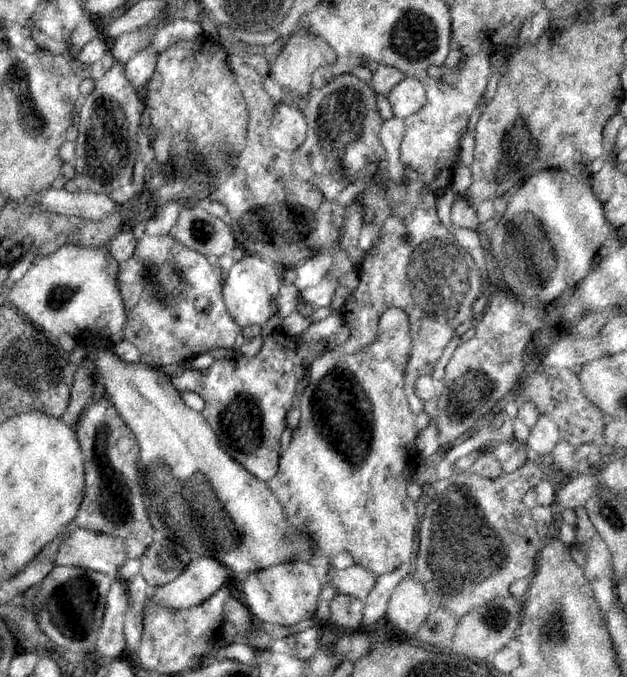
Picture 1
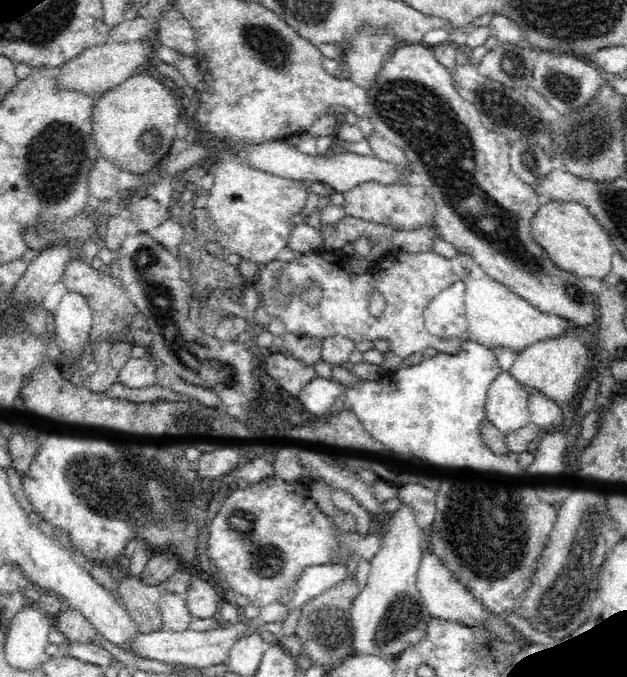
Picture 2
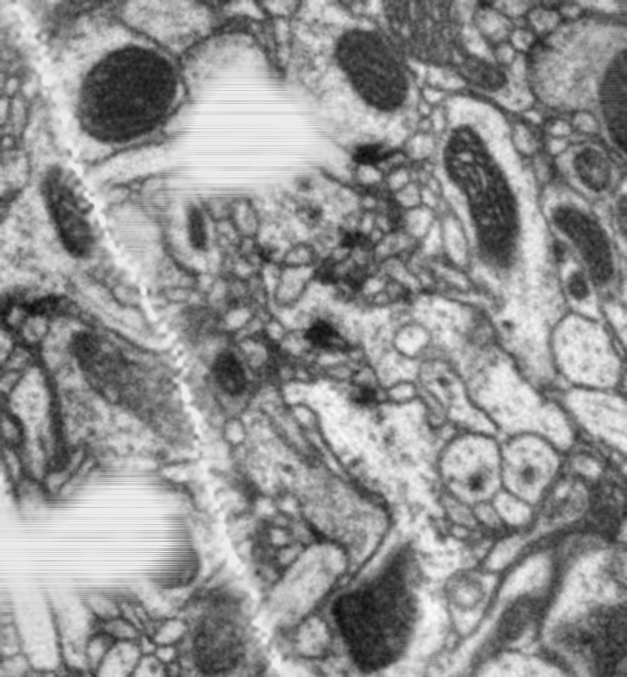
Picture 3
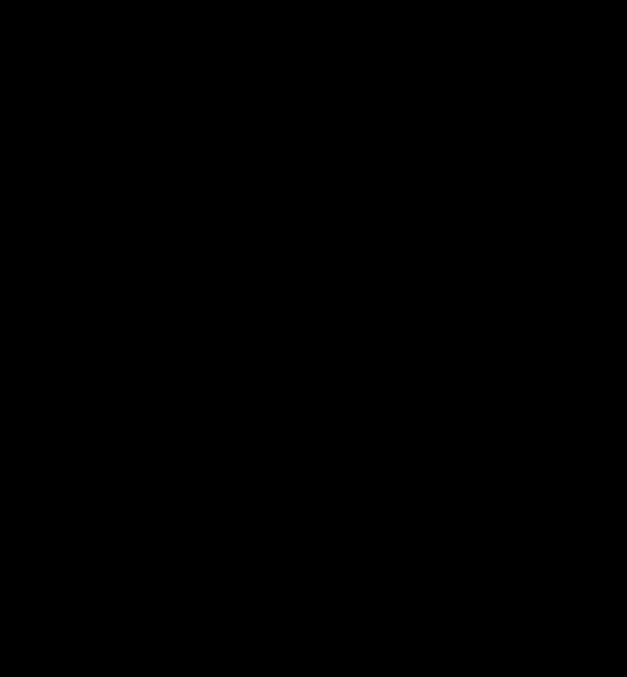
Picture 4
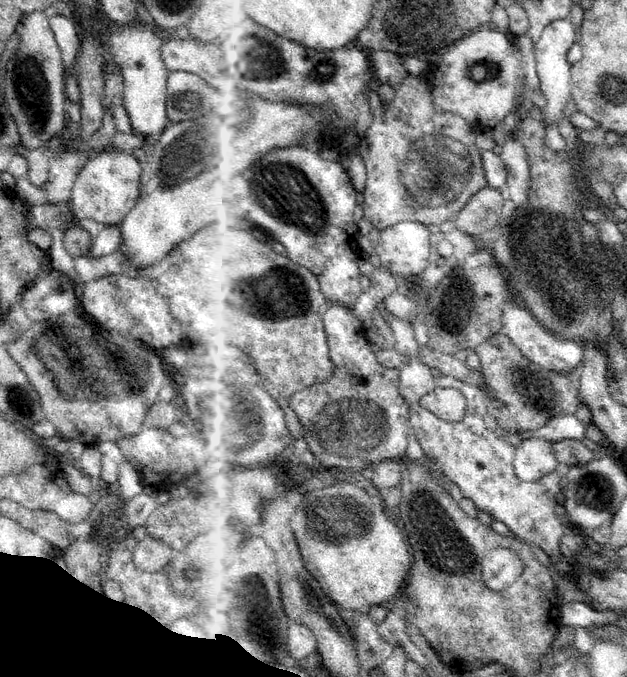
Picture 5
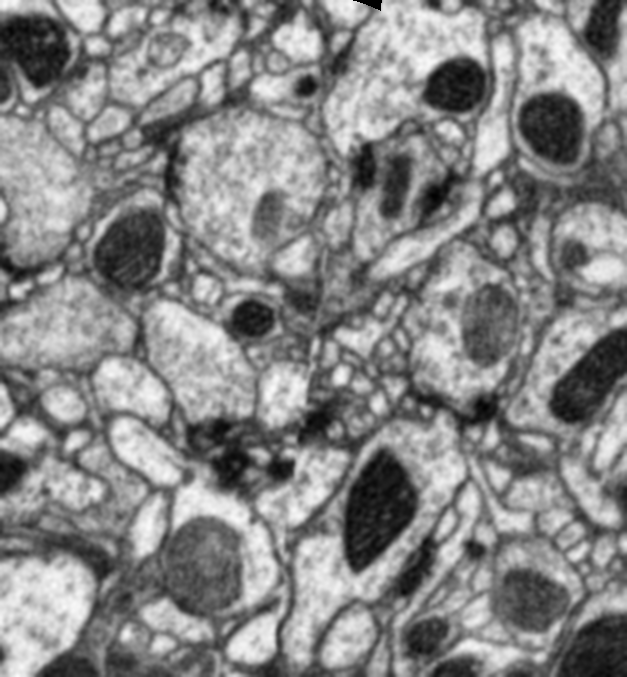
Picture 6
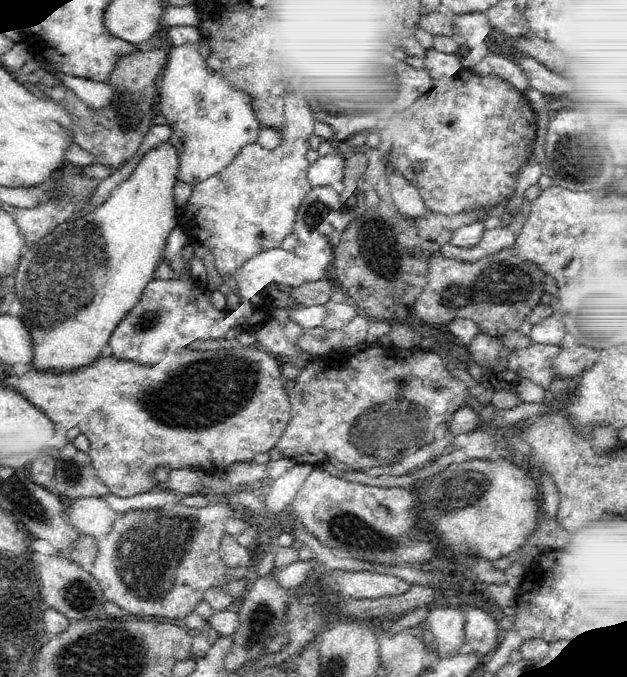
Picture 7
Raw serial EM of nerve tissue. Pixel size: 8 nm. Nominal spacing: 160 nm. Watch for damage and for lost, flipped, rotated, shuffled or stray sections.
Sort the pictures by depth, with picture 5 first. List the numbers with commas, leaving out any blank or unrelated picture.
5, 1, 7, 6, 3, 2

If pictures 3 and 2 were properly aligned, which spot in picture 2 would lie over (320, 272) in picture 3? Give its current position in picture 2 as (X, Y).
(296, 267)

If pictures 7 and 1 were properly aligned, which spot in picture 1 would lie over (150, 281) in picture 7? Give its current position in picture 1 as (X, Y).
(211, 415)

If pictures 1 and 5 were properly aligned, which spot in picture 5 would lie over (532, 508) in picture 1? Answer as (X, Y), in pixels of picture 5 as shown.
(102, 460)

